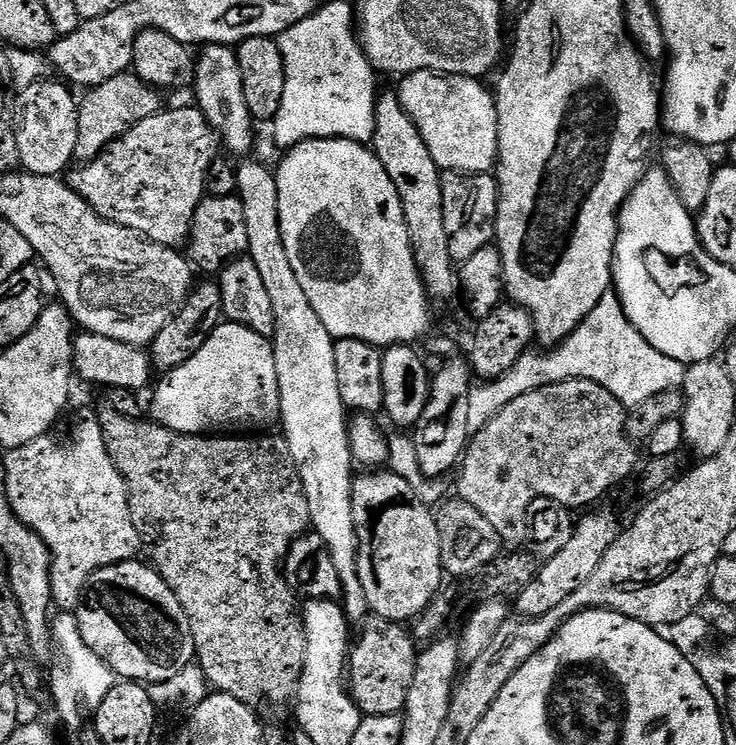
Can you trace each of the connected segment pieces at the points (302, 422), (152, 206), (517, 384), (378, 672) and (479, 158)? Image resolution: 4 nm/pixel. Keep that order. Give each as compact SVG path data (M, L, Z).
M249 159L247 162L244 162L249 162L249 164L244 164L242 166L239 165L239 167L236 168L235 195L239 196L240 201L242 202L242 210L246 213L246 238L248 239L248 250L246 253L247 259L252 260L254 262L254 266L258 266L258 270L262 273L262 282L266 286L266 294L270 294L270 302L274 302L274 335L272 335L270 339L272 342L272 349L274 350L274 366L278 370L278 394L280 395L280 419L278 424L279 427L284 427L284 429L282 429L284 441L287 442L290 446L290 454L294 458L294 466L298 466L298 470L300 471L302 486L304 487L304 493L306 494L306 502L310 506L310 518L312 519L312 523L310 525L311 531L317 532L322 538L322 542L326 542L326 546L330 550L330 558L334 558L334 566L338 569L338 578L342 578L342 607L344 609L344 615L348 617L349 621L356 622L356 620L360 620L359 622L364 622L369 619L370 613L368 611L368 603L366 602L366 594L362 590L362 582L358 578L358 566L356 565L356 555L358 554L358 538L354 534L354 514L352 513L352 481L354 479L354 471L352 472L352 468L354 469L354 461L352 458L352 451L350 450L350 442L348 441L348 425L350 420L346 415L346 409L344 403L342 402L342 394L338 394L338 374L336 373L334 367L334 346L336 345L336 340L330 334L330 330L326 330L326 326L322 326L322 318L318 318L318 314L314 314L314 306L310 306L310 298L306 298L306 290L302 290L302 285L298 282L298 274L294 274L294 266L290 266L290 258L286 255L286 246L282 242L282 230L280 229L280 219L278 218L278 182L276 181L276 173L271 167L268 169L266 165L259 164L259 162L256 160L251 160L252 159Z
M189 106L189 108L172 108L169 112L167 112L167 110L161 110L157 112L156 115L146 118L142 122L138 122L125 136L120 136L118 139L112 141L112 143L94 159L81 163L79 165L80 169L70 177L70 183L76 193L80 195L103 220L109 220L118 226L134 230L140 233L143 239L153 240L155 244L161 244L167 248L179 249L192 234L194 210L198 210L201 200L203 200L206 195L204 190L206 170L210 170L210 162L217 159L218 152L216 152L216 148L218 149L218 137L208 124L208 119L200 113L199 108Z
M608 291L599 299L598 306L587 315L579 326L567 337L562 345L553 347L550 351L536 352L529 350L498 379L475 383L470 392L469 403L469 435L476 435L478 430L484 429L494 418L516 398L532 390L541 389L542 386L557 384L566 380L586 380L598 383L603 389L614 394L626 408L641 405L647 398L656 394L662 394L666 390L683 387L687 367L677 359L668 358L666 354L655 350L646 342L642 334L638 334L637 328L626 318L620 298L615 291Z
M372 616L363 628L360 641L357 644L355 641L350 648L346 665L346 687L364 716L400 716L410 698L410 686L414 686L417 641L403 623L384 620L381 616Z
M412 72L399 81L398 95L406 114L418 126L430 158L444 172L491 173L496 167L498 114L496 98L475 76L445 76L443 72Z

